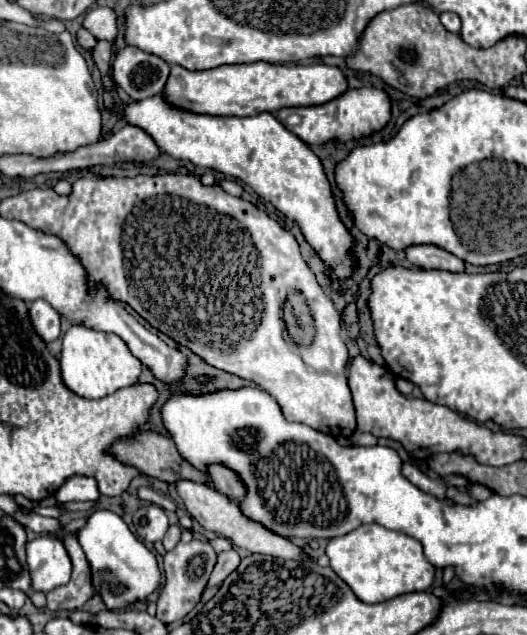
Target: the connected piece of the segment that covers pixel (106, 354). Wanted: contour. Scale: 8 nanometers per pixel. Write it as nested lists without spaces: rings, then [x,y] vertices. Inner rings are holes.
[[[82,324],[70,326],[70,330],[64,334],[60,366],[64,384],[82,398],[104,398],[120,388],[132,386],[142,372],[140,360],[128,352],[128,344],[124,344],[120,336],[98,332]]]

